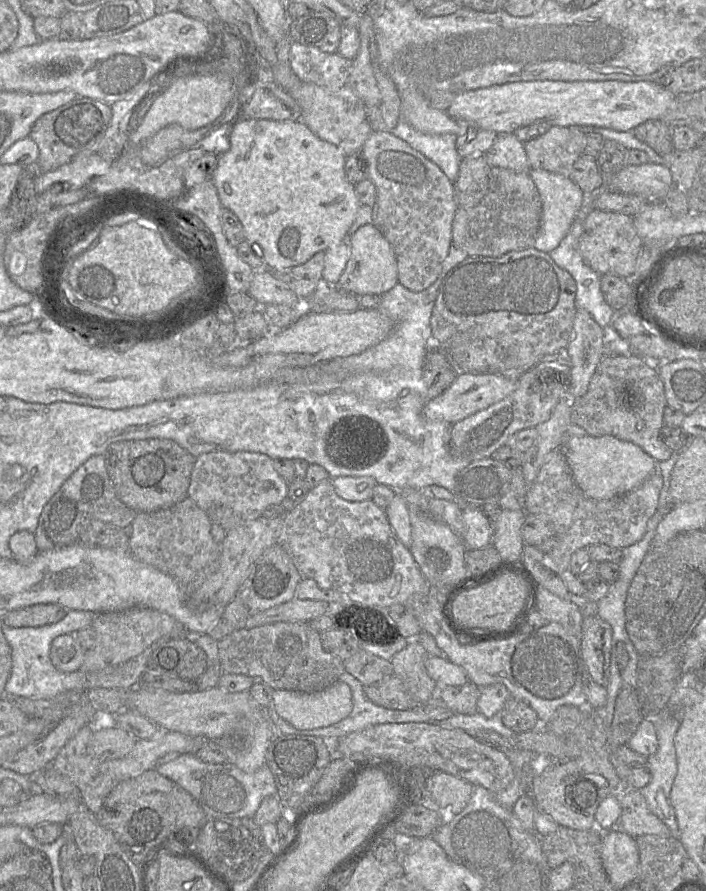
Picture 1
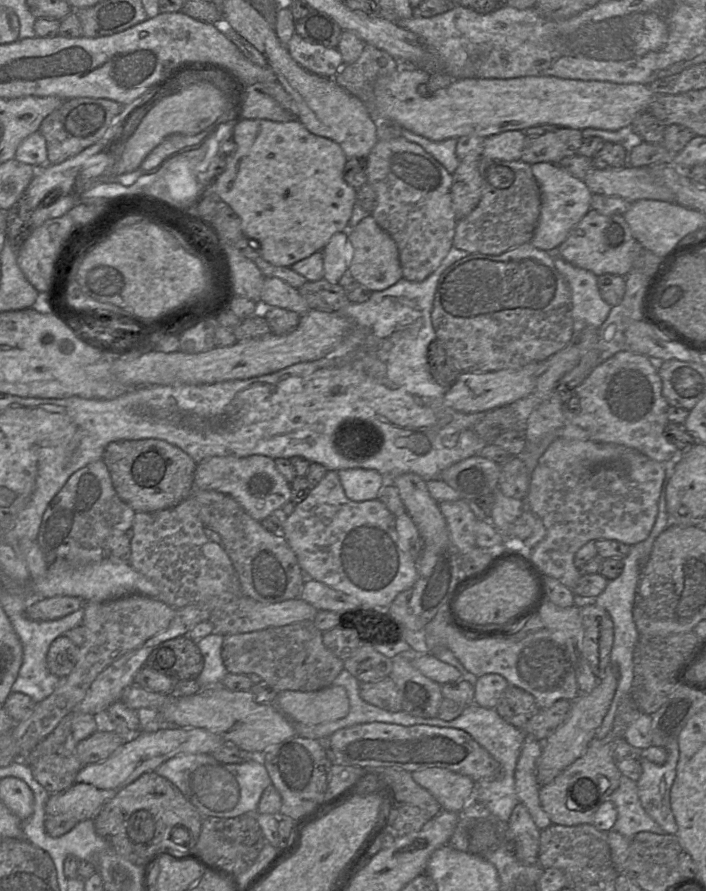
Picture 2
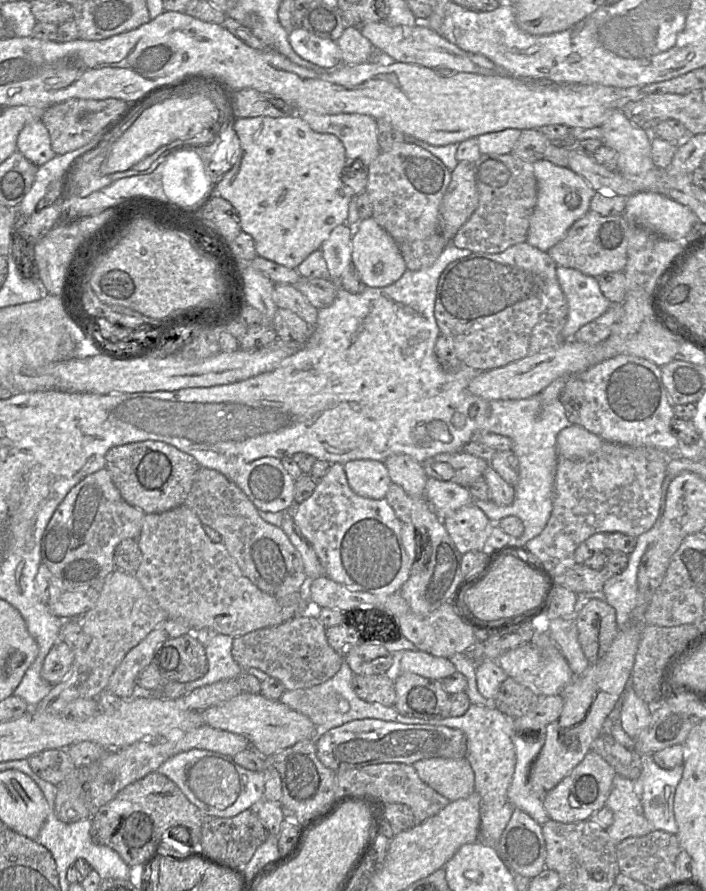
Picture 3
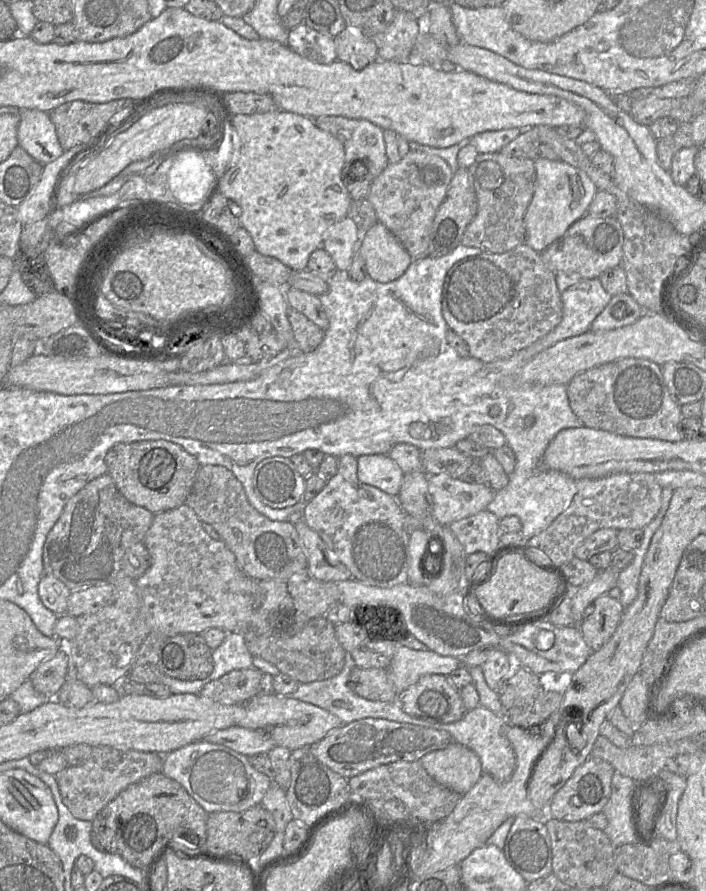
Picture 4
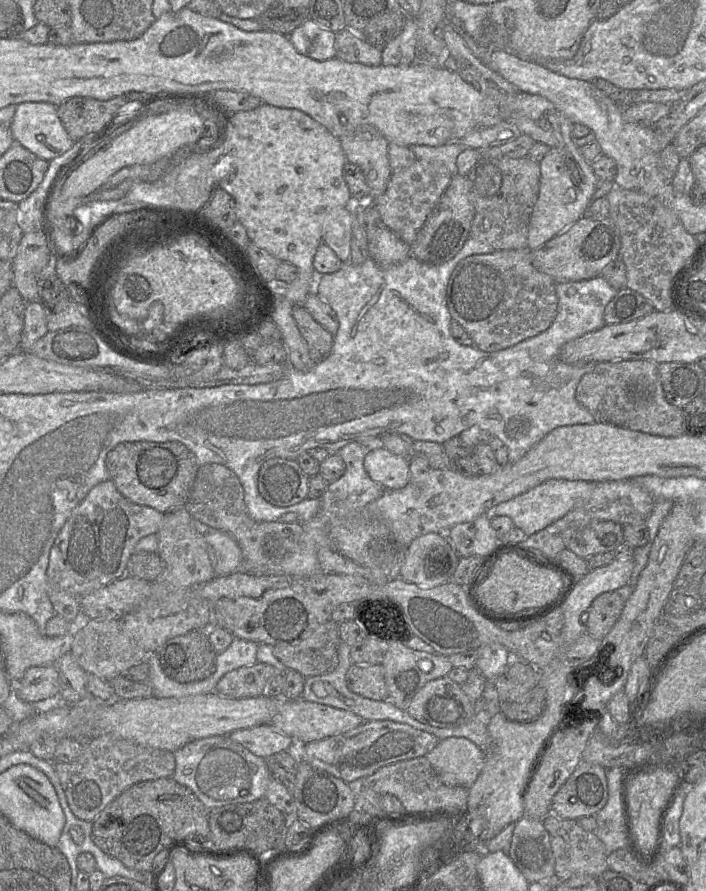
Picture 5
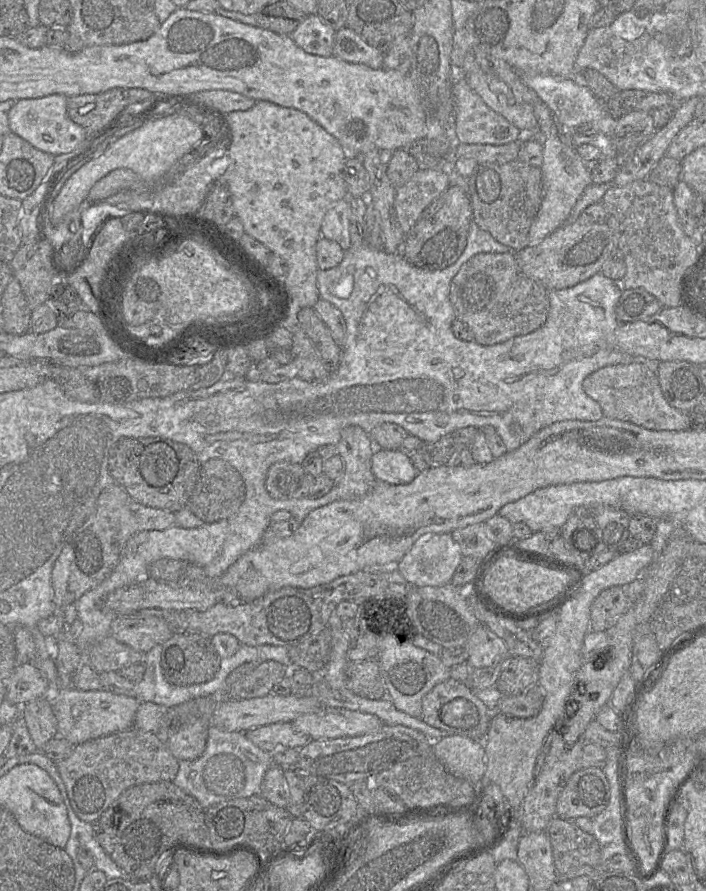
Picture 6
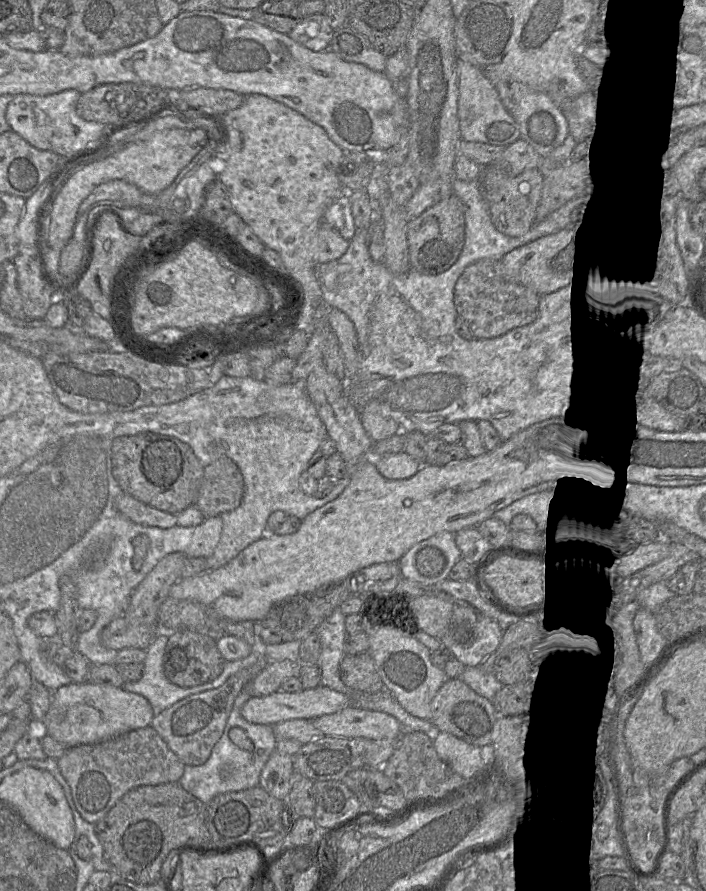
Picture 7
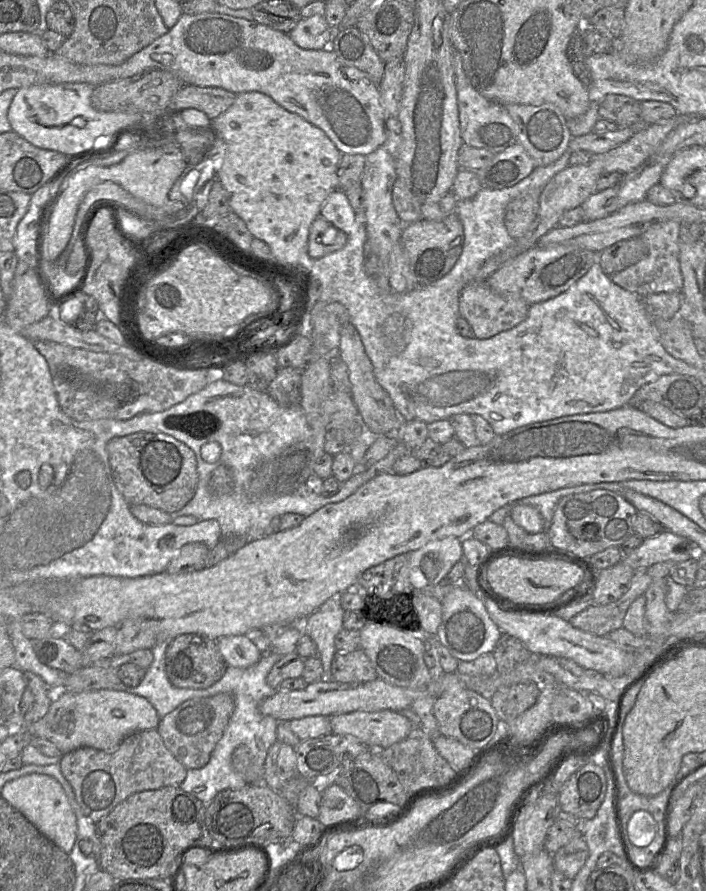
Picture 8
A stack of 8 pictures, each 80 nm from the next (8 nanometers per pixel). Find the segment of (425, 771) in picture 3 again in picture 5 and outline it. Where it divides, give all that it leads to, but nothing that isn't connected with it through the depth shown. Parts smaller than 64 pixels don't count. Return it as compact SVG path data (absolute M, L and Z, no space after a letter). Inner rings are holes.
M464 737L440 740L425 757L444 784L467 789L477 780L485 763L485 753Z

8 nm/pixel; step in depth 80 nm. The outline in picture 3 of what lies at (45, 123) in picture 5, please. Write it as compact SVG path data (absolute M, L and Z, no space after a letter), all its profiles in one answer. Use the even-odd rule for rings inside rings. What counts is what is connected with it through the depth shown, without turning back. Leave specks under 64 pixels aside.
M41 120L27 124L20 131L17 151L38 167L56 156L51 147L49 132Z

